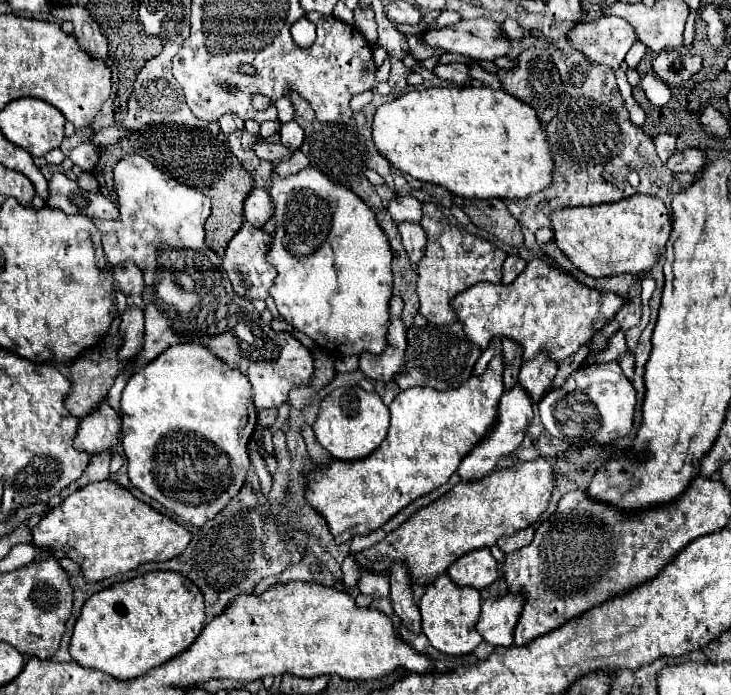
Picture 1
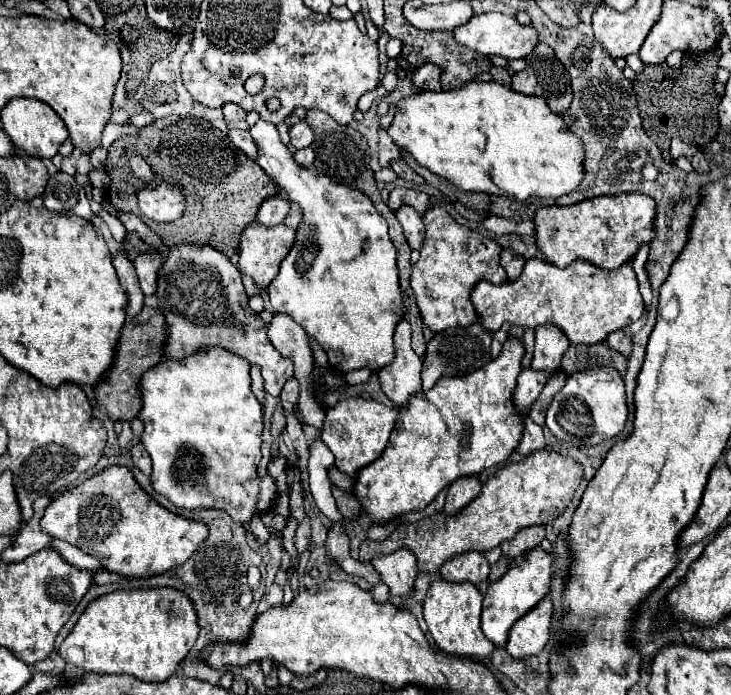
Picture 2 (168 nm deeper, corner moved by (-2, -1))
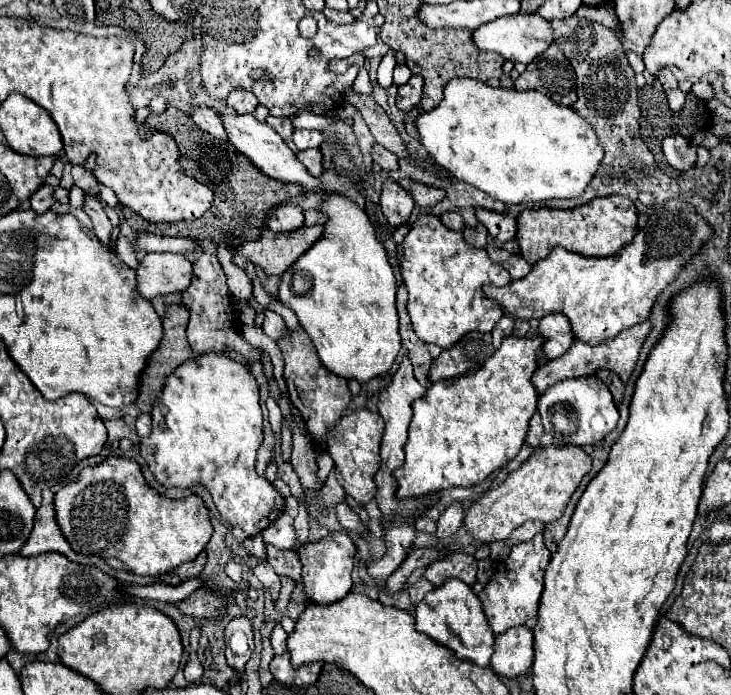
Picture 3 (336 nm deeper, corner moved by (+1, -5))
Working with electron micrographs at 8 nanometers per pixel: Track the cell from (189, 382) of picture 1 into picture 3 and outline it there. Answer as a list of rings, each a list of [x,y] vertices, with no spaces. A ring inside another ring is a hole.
[[[200,355],[198,359],[182,363],[180,369],[166,379],[164,393],[152,411],[152,433],[140,441],[140,453],[162,485],[188,489],[194,483],[202,483],[210,491],[220,515],[230,521],[230,525],[238,525],[248,537],[262,533],[284,513],[284,497],[268,479],[258,477],[254,471],[254,457],[262,443],[262,411],[258,401],[258,383],[246,365],[226,355]]]

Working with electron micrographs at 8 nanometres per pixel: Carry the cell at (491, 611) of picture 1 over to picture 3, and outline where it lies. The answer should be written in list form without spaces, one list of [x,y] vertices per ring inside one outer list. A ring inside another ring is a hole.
[[[542,533],[532,537],[532,541],[514,545],[508,559],[500,563],[490,583],[478,593],[482,601],[482,609],[488,617],[488,625],[492,627],[494,635],[508,631],[510,627],[528,627],[532,629],[538,621],[538,603],[544,589],[544,571],[550,561],[550,551],[544,545]]]

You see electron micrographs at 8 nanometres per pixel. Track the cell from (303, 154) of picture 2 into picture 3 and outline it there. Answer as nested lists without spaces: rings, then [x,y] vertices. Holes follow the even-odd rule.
[[[320,149],[298,151],[298,153],[296,153],[296,157],[300,159],[300,163],[308,169],[308,173],[310,173],[312,177],[318,177],[318,175],[324,171],[324,167],[322,167],[322,153],[320,153]]]

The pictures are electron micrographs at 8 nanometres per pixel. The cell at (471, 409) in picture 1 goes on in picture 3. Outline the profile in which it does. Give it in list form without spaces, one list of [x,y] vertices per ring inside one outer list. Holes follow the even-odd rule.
[[[504,337],[502,347],[480,369],[452,377],[452,381],[438,381],[426,391],[424,397],[412,403],[414,417],[410,421],[408,441],[404,445],[406,463],[394,471],[398,481],[396,495],[400,499],[420,497],[450,487],[474,487],[476,483],[482,483],[492,471],[504,467],[518,455],[520,447],[524,445],[528,421],[536,411],[538,393],[532,385],[532,375],[538,369],[536,359],[542,351],[542,345],[544,337]]]

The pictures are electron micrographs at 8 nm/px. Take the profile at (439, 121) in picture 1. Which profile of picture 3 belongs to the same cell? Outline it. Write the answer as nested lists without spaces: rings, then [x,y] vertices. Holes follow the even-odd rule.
[[[454,77],[454,81],[448,81],[440,105],[422,113],[416,119],[416,127],[424,149],[440,167],[508,205],[578,197],[592,181],[604,157],[604,149],[598,143],[592,125],[588,125],[574,107],[556,105],[540,91],[490,87],[484,81],[470,77]]]

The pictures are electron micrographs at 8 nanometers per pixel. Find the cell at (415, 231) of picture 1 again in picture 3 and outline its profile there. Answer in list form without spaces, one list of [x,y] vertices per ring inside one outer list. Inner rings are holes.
[[[386,179],[382,183],[380,207],[382,207],[382,213],[386,215],[388,223],[398,229],[400,225],[408,223],[410,213],[414,209],[414,199],[406,189],[400,187],[400,183],[396,183],[392,179]]]

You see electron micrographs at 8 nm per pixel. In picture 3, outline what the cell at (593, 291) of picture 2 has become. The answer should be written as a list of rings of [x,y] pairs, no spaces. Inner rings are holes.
[[[670,199],[648,215],[646,227],[638,229],[634,239],[616,255],[584,257],[558,247],[544,261],[538,261],[524,279],[504,287],[484,285],[484,293],[496,299],[510,317],[530,321],[542,319],[554,311],[564,313],[570,319],[576,339],[598,345],[600,341],[616,337],[620,331],[646,321],[658,295],[712,237],[712,227],[694,205]]]

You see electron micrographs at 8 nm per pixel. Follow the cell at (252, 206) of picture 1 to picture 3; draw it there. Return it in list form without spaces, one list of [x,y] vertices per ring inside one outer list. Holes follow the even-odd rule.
[[[296,203],[280,205],[276,211],[270,213],[266,225],[268,225],[268,229],[274,231],[274,233],[284,233],[284,231],[300,229],[300,227],[304,225],[304,211],[302,211],[302,207],[296,205]]]

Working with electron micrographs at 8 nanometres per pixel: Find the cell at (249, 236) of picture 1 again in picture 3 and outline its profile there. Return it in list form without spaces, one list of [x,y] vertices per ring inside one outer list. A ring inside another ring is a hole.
[[[322,225],[302,227],[292,233],[272,233],[270,229],[264,229],[260,241],[240,245],[238,255],[244,255],[254,265],[260,265],[266,273],[282,275],[300,255],[312,247],[312,243],[322,237],[322,231]]]

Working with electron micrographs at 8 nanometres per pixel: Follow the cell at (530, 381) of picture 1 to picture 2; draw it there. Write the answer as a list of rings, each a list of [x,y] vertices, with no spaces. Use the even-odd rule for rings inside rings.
[[[547,325],[535,331],[535,351],[531,369],[535,371],[557,371],[561,367],[563,353],[569,349],[567,337],[561,329]]]

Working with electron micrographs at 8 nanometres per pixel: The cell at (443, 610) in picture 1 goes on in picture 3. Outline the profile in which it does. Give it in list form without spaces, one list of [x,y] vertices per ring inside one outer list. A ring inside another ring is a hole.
[[[448,579],[444,585],[432,589],[418,605],[416,605],[416,631],[428,635],[436,643],[452,649],[458,659],[472,661],[480,667],[490,665],[490,657],[494,651],[494,633],[488,627],[486,615],[482,611],[480,599],[474,591],[460,579]]]

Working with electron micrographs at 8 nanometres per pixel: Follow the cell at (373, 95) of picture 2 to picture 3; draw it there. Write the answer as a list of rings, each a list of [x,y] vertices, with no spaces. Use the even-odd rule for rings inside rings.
[[[302,111],[291,118],[291,122],[296,129],[311,129],[323,131],[330,127],[333,119],[330,117],[315,115],[308,111]]]

